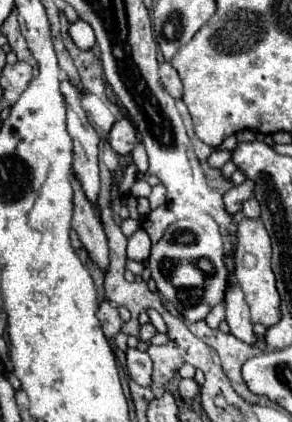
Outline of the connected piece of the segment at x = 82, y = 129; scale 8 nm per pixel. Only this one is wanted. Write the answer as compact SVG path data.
M61 80L61 94L67 108L67 130L73 140L73 170L83 186L89 202L95 204L99 194L99 168L97 168L97 144L99 136L91 128L85 110L81 108L81 94L69 80Z

